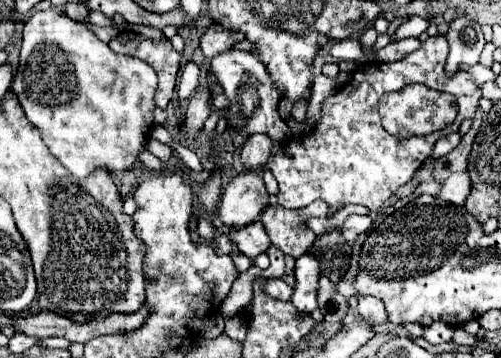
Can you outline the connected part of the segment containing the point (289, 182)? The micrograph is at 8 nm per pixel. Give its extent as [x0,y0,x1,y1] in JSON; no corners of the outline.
[268,34,482,216]

